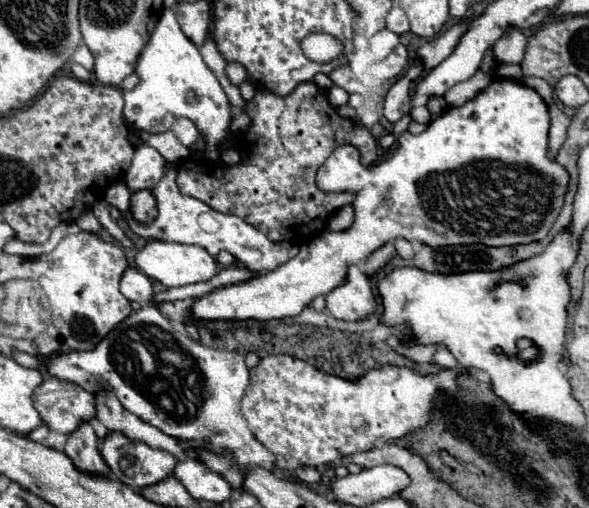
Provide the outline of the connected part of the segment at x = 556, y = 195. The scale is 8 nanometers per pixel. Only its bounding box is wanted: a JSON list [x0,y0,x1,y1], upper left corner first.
[192,79,568,321]

